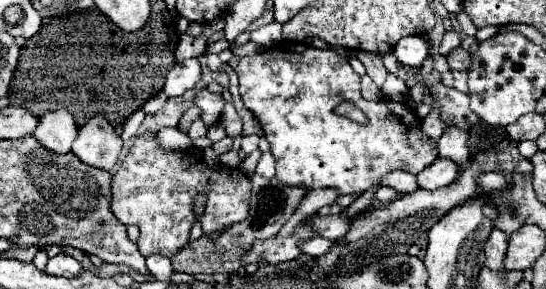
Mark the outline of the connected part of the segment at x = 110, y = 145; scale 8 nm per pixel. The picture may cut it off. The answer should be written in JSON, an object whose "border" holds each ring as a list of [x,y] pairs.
{"border":[[[102,115],[88,119],[72,143],[72,153],[86,165],[98,169],[112,169],[120,157],[120,149],[122,139],[114,133],[114,127]]]}

